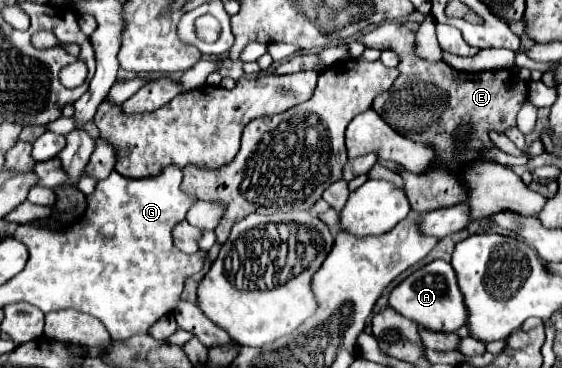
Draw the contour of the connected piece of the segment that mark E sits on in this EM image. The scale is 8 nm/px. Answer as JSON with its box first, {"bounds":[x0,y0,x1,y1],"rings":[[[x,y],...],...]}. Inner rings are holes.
{"bounds":[357,23,529,213],"rings":[[[383,23],[357,41],[373,49],[395,49],[401,59],[395,85],[375,97],[373,111],[399,135],[435,149],[433,163],[425,173],[415,175],[407,169],[401,171],[411,209],[425,213],[467,201],[467,185],[463,185],[461,179],[463,167],[483,161],[485,157],[481,151],[495,147],[489,139],[491,131],[505,133],[509,127],[517,125],[515,119],[527,101],[529,85],[509,69],[461,73],[445,63],[429,63],[415,53],[415,33],[403,23]]]}

